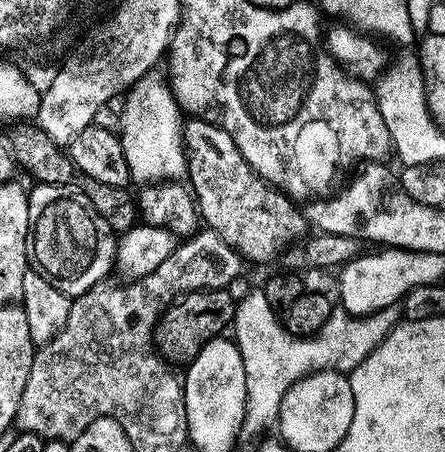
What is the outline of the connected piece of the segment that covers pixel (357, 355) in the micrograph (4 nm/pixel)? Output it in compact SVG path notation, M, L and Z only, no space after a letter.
M264 288L247 292L234 306L231 331L233 340L243 359L246 383L257 383L257 407L279 407L287 389L302 377L319 371L338 371L347 375L365 362L374 349L380 347L400 322L397 307L388 307L360 317L348 316L346 311L335 307L322 329L312 336L291 334L268 304Z

